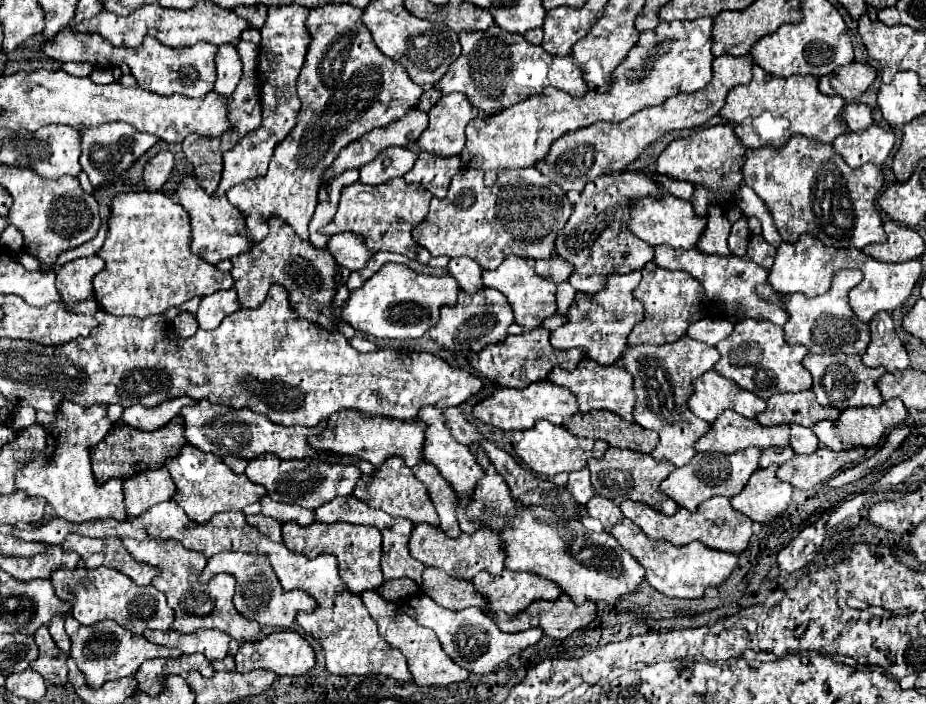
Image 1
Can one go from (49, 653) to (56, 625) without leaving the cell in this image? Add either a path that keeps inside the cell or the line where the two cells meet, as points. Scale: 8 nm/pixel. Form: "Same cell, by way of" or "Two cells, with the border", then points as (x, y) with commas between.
Two cells, with the border (48, 624), (48, 629), (50, 635), (52, 636), (52, 639), (54, 640), (54, 643), (56, 643), (56, 645), (65, 654), (68, 655)

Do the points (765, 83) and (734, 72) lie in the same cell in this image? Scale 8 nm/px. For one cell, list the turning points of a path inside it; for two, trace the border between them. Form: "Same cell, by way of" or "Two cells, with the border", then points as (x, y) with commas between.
Two cells, with the border (719, 114), (719, 112), (722, 110), (722, 107), (724, 107), (725, 105), (728, 93), (734, 87), (740, 85), (747, 85), (752, 80), (753, 63)

